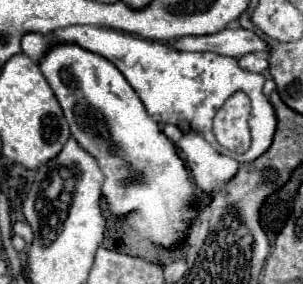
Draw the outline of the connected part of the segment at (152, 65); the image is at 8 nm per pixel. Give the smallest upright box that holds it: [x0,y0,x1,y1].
[22,25,276,163]

